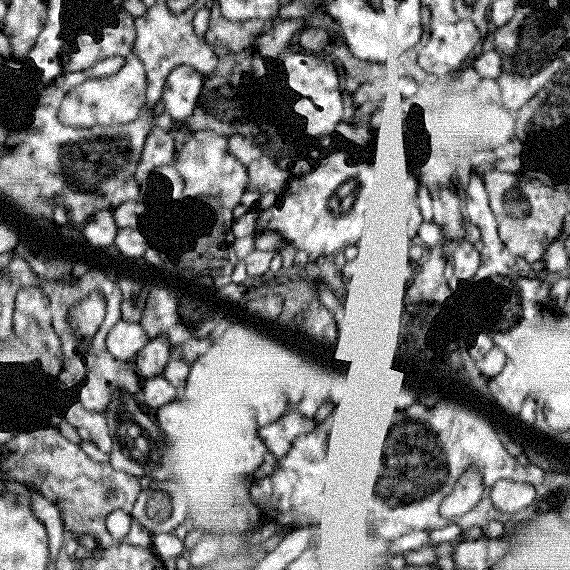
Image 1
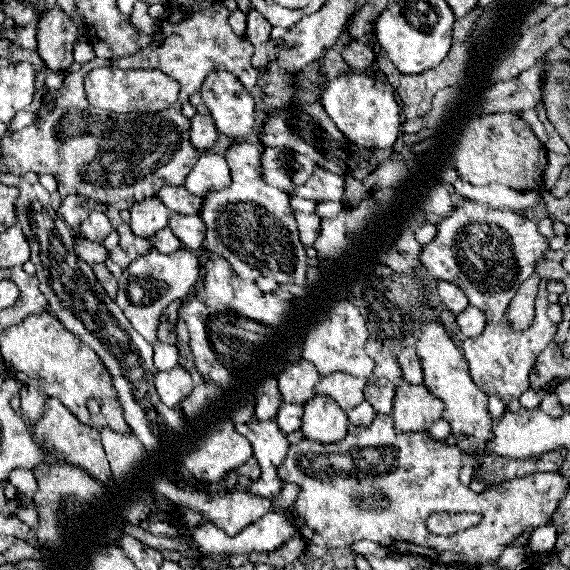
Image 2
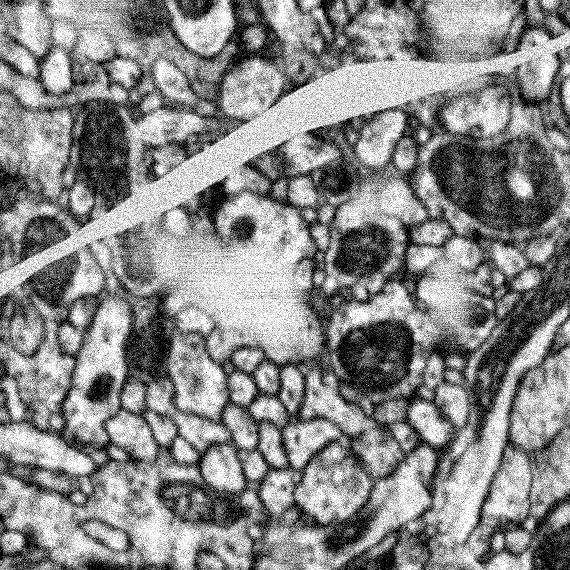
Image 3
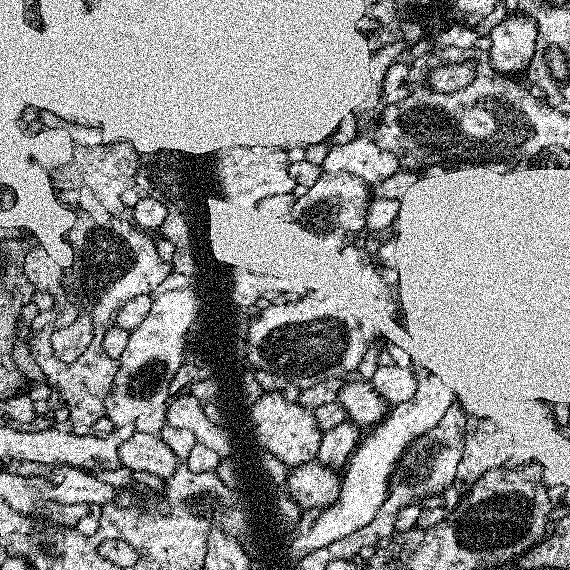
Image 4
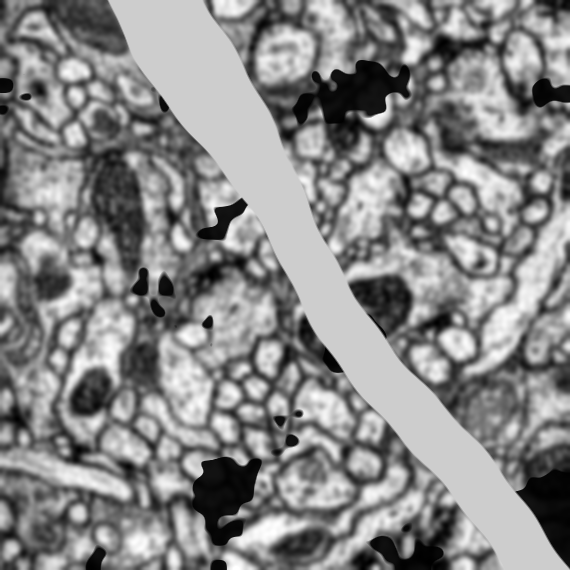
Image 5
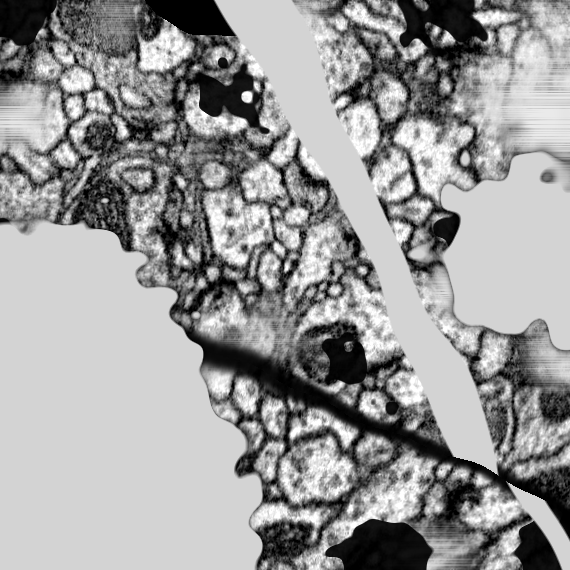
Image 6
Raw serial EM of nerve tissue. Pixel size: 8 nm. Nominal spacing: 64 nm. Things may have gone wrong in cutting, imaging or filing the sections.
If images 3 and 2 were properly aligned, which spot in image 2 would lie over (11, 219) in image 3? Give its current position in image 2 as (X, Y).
(525, 229)

